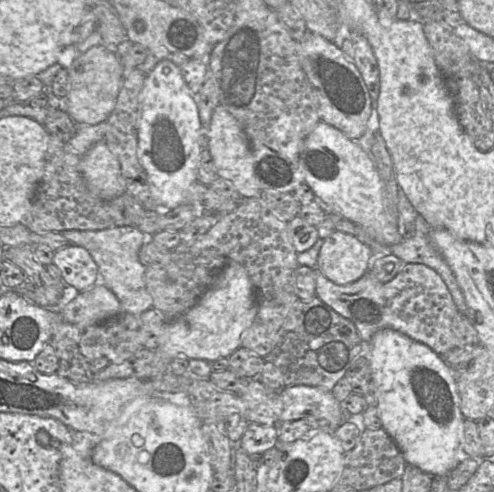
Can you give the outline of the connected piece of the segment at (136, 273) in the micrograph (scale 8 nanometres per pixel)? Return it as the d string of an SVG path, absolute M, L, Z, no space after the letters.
M118 226L103 230L66 230L61 232L69 244L85 248L95 261L104 285L119 300L123 312L140 314L152 308L152 297L146 290L146 267L138 258L141 246L149 237L135 226Z

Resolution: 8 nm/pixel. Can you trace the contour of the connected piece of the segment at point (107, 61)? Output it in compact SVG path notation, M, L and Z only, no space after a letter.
M103 44L80 52L73 61L69 73L69 90L65 99L65 111L75 123L95 125L106 121L113 111L122 85L123 65L119 57Z

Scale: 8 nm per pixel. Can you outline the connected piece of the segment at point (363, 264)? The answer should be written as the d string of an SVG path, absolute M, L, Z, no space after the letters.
M335 230L323 239L317 267L330 281L347 285L370 269L373 253L356 236Z

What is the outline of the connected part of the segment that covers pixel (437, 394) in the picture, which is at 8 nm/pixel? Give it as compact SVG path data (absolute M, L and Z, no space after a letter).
M391 328L378 330L370 342L371 380L376 387L377 408L382 428L401 450L408 465L435 475L448 475L458 464L458 428L464 416L460 410L457 376L443 358L427 345Z

